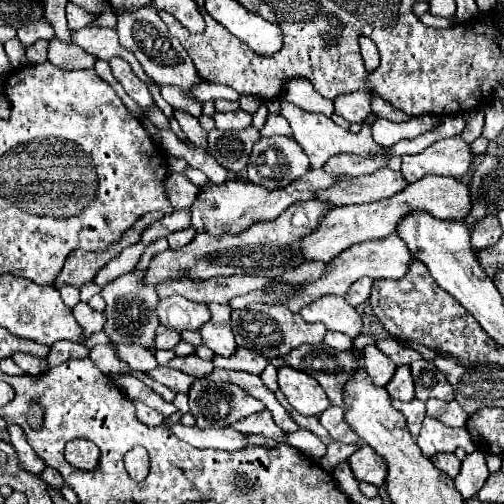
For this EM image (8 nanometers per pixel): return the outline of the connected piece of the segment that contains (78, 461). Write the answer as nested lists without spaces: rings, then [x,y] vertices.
[[[71,440],[65,446],[65,460],[81,470],[93,470],[99,462],[99,452],[89,440]]]

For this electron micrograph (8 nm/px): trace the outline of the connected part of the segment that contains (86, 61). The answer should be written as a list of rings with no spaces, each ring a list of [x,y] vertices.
[[[53,38],[53,42],[49,42],[49,62],[55,64],[57,68],[65,68],[65,70],[93,68],[95,56],[75,44],[67,44],[67,42]]]

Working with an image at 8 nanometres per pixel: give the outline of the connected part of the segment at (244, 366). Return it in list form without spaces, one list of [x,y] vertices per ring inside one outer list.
[[[239,348],[229,358],[215,356],[213,358],[213,366],[227,368],[227,370],[243,370],[243,372],[249,372],[249,374],[261,374],[265,370],[265,366],[267,366],[267,360],[261,358],[259,354],[253,354],[251,350]]]

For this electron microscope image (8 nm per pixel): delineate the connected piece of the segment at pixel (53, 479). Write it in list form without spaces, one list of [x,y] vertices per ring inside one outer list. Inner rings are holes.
[[[43,468],[43,472],[39,472],[39,478],[47,484],[47,488],[53,488],[53,490],[61,490],[63,488],[63,478],[57,474],[57,470]]]

